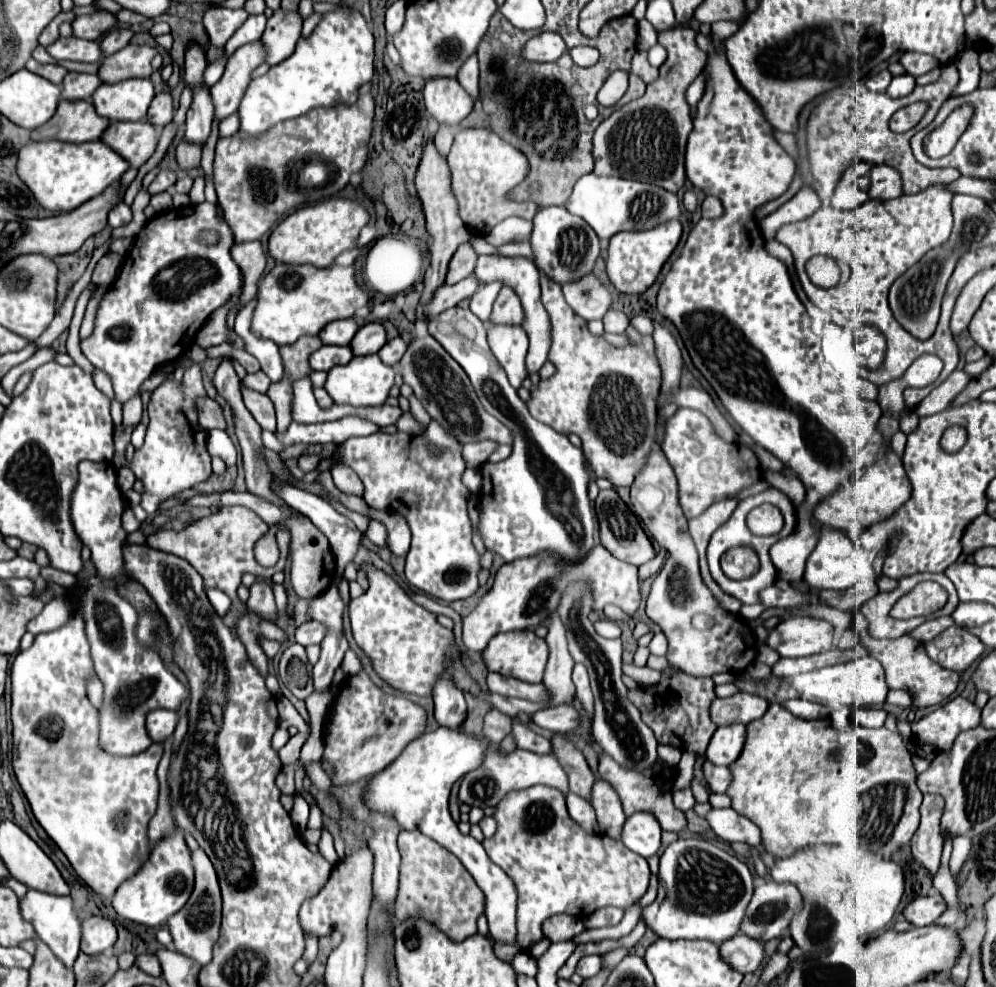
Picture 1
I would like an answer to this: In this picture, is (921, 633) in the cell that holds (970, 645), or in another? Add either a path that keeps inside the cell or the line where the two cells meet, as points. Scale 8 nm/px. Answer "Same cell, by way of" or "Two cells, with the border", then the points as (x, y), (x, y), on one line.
Two cells, with the border (923, 643), (929, 642), (930, 640), (937, 638), (944, 630), (946, 630), (946, 628), (949, 628), (950, 626), (954, 625)

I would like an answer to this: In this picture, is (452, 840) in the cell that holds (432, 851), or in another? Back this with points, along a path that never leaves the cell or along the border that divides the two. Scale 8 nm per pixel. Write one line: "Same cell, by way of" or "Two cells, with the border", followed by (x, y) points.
Two cells, with the border (401, 829), (421, 832), (444, 846), (452, 854), (455, 854), (464, 865), (464, 868), (474, 877), (476, 884), (484, 893), (485, 913)

